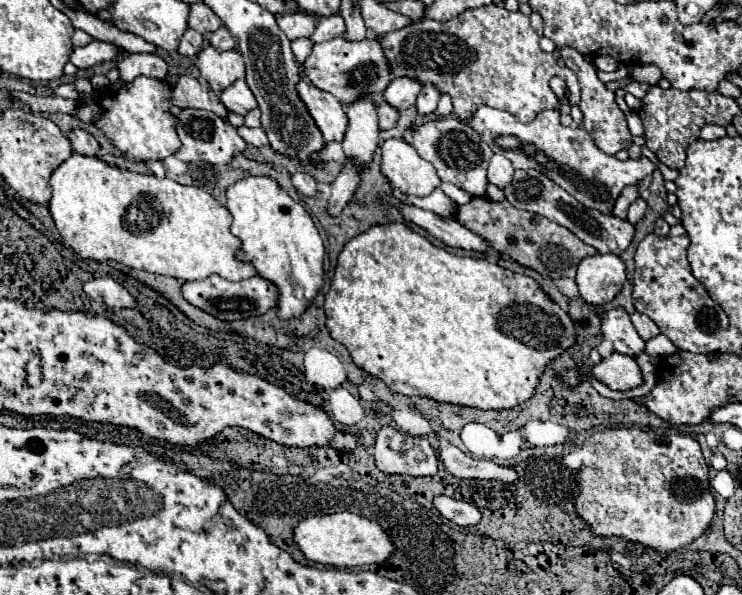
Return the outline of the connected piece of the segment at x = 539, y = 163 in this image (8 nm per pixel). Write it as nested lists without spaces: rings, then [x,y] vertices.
[[[480,106],[476,114],[464,122],[480,134],[480,138],[492,148],[494,154],[506,156],[514,168],[542,170],[550,180],[554,180],[560,188],[572,194],[578,202],[582,202],[588,208],[596,208],[604,214],[612,212],[612,206],[624,186],[638,184],[642,178],[656,170],[656,166],[648,158],[628,158],[620,162],[614,156],[604,154],[584,128],[562,126],[558,110],[544,110],[536,116],[534,122],[522,124],[510,112]]]

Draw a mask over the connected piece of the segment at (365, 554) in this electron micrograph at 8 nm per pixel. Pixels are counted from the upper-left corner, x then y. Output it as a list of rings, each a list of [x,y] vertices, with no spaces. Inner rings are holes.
[[[338,512],[338,514],[328,514],[328,516],[308,516],[300,520],[300,524],[296,524],[292,542],[298,546],[298,550],[308,560],[324,564],[324,566],[336,566],[336,568],[382,564],[394,552],[392,540],[374,520],[362,518],[352,512]]]

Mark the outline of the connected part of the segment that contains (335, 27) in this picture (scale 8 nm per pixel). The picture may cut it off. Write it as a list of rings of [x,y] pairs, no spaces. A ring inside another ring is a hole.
[[[338,14],[320,18],[320,20],[316,22],[316,30],[314,30],[314,34],[310,36],[310,40],[312,40],[312,42],[324,42],[324,40],[342,36],[342,34],[344,34],[344,28],[346,28],[346,26],[344,26],[344,20],[342,20]]]

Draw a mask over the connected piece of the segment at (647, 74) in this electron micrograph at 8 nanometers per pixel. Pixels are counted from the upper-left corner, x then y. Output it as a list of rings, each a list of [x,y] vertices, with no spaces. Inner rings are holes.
[[[636,64],[636,66],[630,70],[630,80],[648,82],[650,86],[658,84],[660,78],[662,78],[662,72],[660,72],[660,68],[654,66],[654,64]]]

